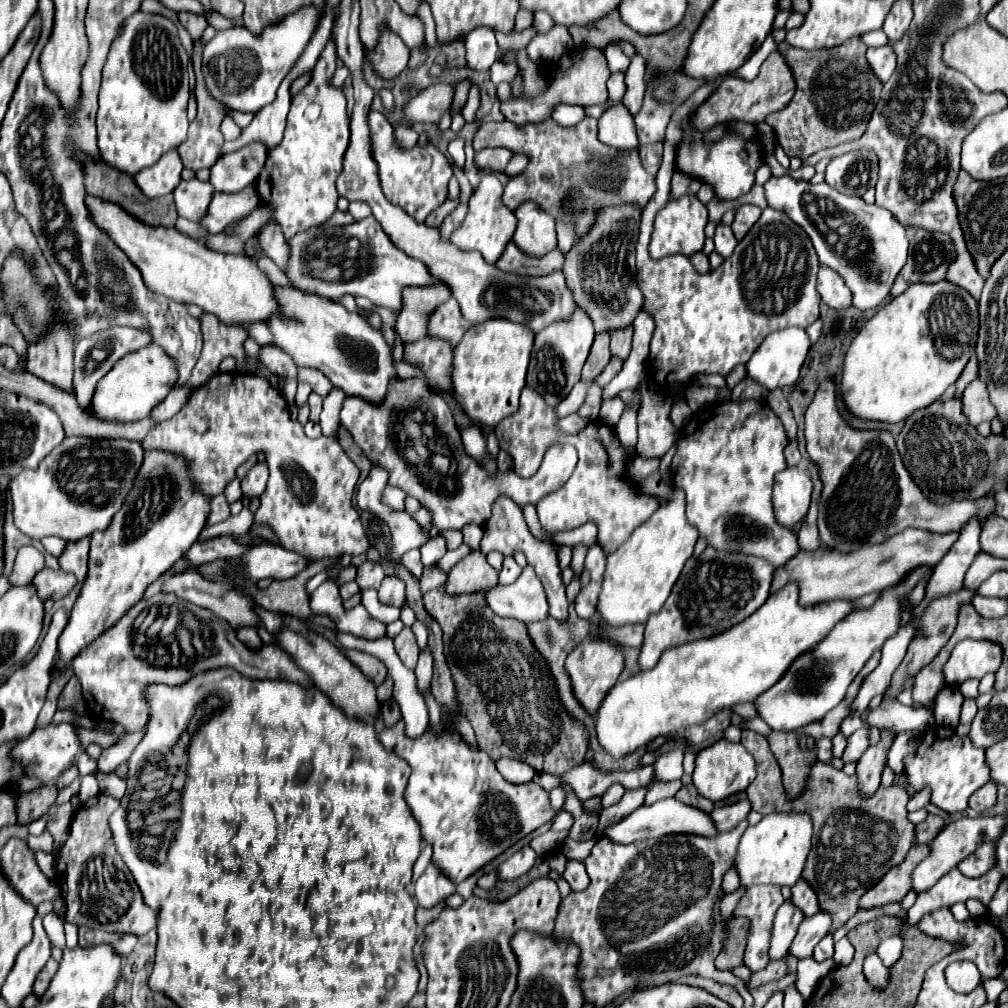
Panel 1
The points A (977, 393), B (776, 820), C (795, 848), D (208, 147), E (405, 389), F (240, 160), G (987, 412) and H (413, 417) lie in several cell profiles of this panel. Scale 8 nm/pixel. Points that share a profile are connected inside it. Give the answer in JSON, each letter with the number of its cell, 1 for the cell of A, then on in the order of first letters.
{"A":1,"B":2,"C":2,"D":3,"E":4,"F":5,"G":1,"H":4}

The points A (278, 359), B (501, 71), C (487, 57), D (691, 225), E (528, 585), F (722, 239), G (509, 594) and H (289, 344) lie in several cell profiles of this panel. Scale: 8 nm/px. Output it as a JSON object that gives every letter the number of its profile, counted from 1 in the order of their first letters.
{"A":1,"B":2,"C":3,"D":4,"E":5,"F":6,"G":5,"H":7}

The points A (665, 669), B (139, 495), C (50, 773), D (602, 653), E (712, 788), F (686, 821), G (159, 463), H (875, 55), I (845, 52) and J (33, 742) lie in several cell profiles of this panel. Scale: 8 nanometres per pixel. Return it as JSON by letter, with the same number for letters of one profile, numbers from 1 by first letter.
{"A":1,"B":2,"C":3,"D":4,"E":5,"F":6,"G":2,"H":7,"I":8,"J":3}

